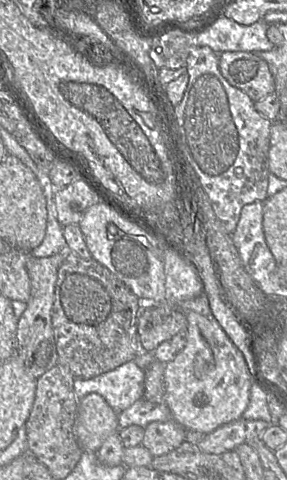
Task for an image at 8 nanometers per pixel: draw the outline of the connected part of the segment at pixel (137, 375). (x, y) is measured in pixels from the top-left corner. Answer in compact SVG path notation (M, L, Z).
M132 360L91 379L75 378L73 388L78 402L89 393L97 393L120 414L143 397L144 378L144 370Z

